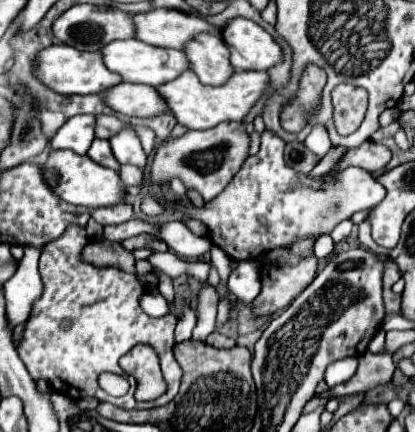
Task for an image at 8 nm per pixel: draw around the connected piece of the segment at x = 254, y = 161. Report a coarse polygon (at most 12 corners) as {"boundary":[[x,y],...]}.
{"boundary":[[282,140],[202,208],[200,220],[240,262],[328,234],[380,204],[360,168],[328,180],[286,166]]}

